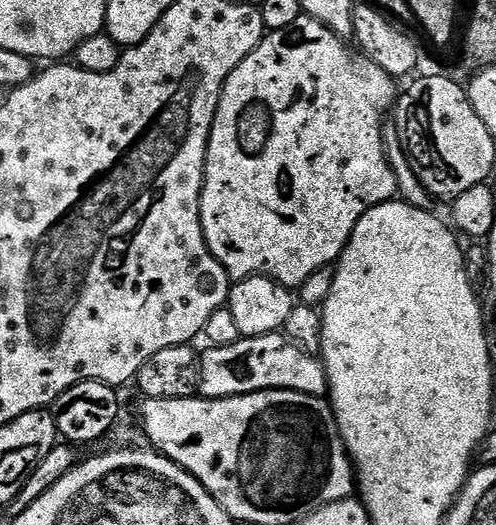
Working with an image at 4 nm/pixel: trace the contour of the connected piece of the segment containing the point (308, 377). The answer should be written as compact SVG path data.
M283 333L263 334L253 338L240 337L229 346L214 346L199 355L199 393L205 398L233 398L263 390L297 390L315 398L328 394L328 377L324 364L315 354L302 352Z

